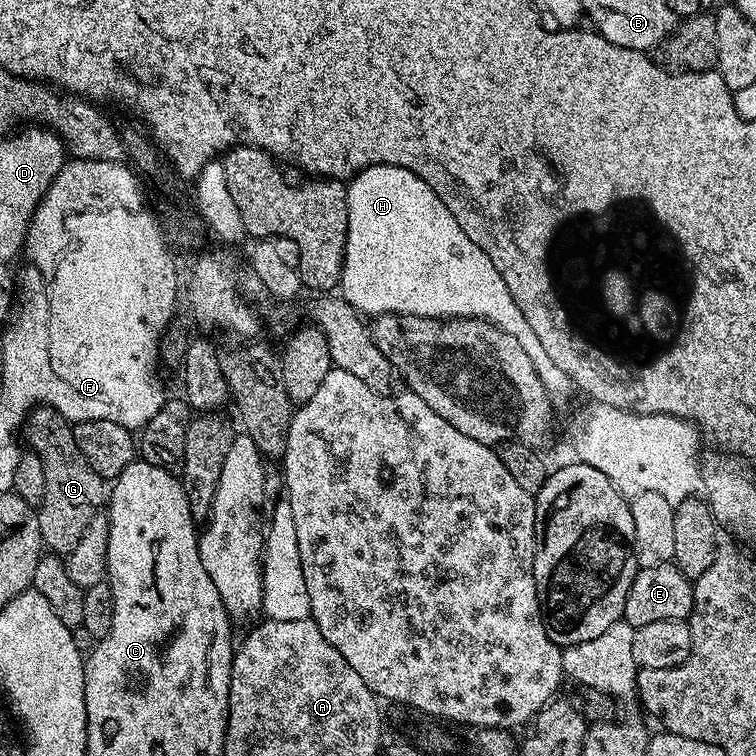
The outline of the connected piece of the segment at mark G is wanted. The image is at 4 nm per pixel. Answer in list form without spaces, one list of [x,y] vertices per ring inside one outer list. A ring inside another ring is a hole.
[[[41,406],[28,413],[22,429],[23,439],[40,455],[44,463],[44,501],[38,504],[36,517],[43,547],[52,554],[67,554],[78,546],[90,518],[106,504],[106,482],[86,462],[74,442],[70,422],[58,410]]]

